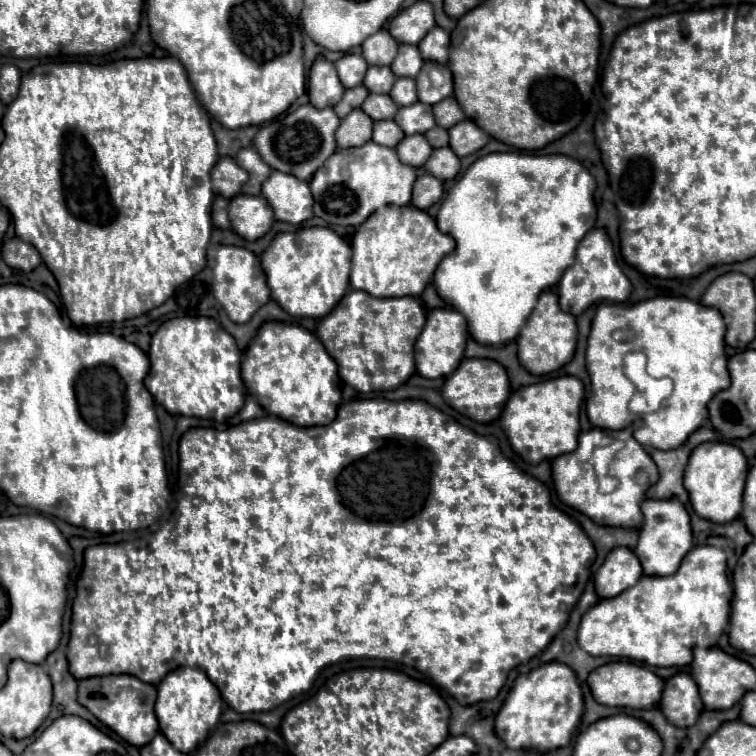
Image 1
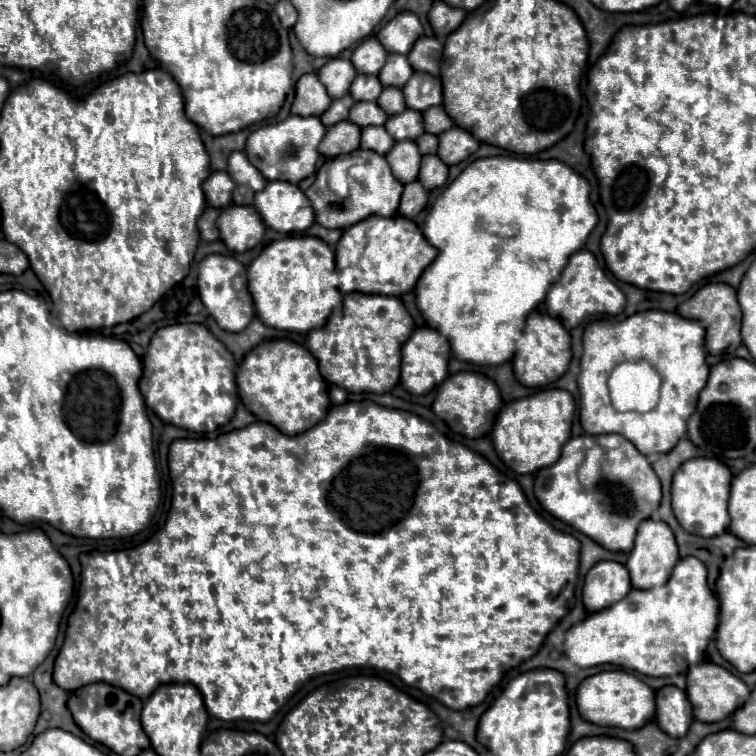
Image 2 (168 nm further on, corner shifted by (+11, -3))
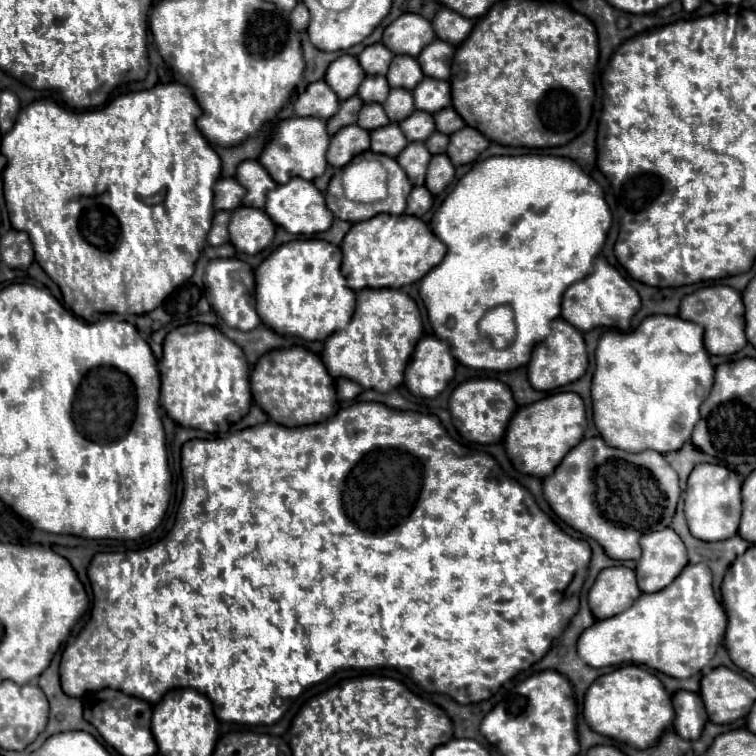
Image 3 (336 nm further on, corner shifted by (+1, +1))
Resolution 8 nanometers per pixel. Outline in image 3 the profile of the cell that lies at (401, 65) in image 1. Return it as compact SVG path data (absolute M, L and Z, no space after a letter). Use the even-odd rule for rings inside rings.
M395 56L387 72L387 80L393 88L413 90L421 78L423 72L419 68L419 62L413 56Z

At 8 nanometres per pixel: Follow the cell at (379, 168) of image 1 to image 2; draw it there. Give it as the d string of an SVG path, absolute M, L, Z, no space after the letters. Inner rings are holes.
M357 150L355 156L361 156L365 160L365 164L357 166L357 170L353 170L351 174L351 194L349 198L339 198L337 194L333 194L327 186L327 164L323 164L317 172L317 180L313 182L313 186L305 192L313 204L317 222L325 228L349 228L361 220L365 220L367 216L395 216L397 214L397 204L403 192L403 184L399 180L393 180L393 174L389 172L389 164L383 156L377 156L377 152L369 152L369 150Z

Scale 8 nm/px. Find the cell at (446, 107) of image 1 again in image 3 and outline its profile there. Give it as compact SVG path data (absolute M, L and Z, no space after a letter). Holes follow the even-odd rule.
M449 106L449 108L443 108L443 112L437 112L437 114L433 114L433 116L435 116L435 126L437 126L437 130L443 132L443 134L447 134L447 136L465 126L463 118L461 118L451 106Z

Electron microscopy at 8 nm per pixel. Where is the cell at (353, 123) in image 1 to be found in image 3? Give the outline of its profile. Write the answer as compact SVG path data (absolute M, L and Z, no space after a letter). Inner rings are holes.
M351 124L347 128L341 128L329 144L327 150L327 162L335 168L345 166L351 162L353 156L369 150L369 132L359 128L357 124Z

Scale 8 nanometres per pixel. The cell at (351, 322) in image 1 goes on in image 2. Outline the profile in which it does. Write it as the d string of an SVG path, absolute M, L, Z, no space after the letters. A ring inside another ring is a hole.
M351 292L343 298L343 310L335 312L323 328L317 328L307 334L307 350L317 358L321 376L337 384L349 392L373 392L385 394L399 382L401 370L401 346L413 332L413 318L405 310L403 302L395 296L379 296L379 294L361 294Z

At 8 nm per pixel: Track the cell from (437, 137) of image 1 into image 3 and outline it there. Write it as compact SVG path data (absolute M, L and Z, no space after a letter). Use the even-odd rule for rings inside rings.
M433 132L433 134L425 140L425 144L427 144L427 148L429 148L431 154L443 154L443 152L447 150L447 142L449 142L449 138L443 136L441 132Z

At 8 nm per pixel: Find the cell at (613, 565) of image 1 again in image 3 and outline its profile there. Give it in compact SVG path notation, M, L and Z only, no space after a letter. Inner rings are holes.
M609 566L599 572L593 588L589 590L589 608L597 620L611 618L627 610L641 590L635 572L627 566Z

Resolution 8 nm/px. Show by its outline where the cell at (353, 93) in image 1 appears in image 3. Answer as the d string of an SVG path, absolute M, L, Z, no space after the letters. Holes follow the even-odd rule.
M351 96L351 100L343 100L339 106L339 112L327 120L327 132L333 136L339 128L355 124L355 116L359 114L361 106L363 106L363 100L359 100L359 96Z

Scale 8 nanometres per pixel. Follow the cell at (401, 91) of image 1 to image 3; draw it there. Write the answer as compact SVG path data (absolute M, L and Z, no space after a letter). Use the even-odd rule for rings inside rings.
M393 88L383 104L387 116L393 120L393 122L401 122L403 118L407 118L413 110L415 110L415 104L413 104L413 96L411 92L407 92L405 88Z

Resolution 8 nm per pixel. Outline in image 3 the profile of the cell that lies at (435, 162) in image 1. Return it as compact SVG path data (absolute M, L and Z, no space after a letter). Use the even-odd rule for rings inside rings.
M439 154L439 156L433 156L431 158L431 164L429 164L429 170L427 170L427 180L425 180L425 186L433 192L433 194L439 194L445 190L445 186L453 180L455 176L455 168L449 160L447 154Z

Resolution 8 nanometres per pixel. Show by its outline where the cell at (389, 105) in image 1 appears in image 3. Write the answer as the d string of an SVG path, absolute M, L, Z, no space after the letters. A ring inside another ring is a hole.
M363 104L357 124L361 128L365 128L365 130L375 130L375 128L387 126L389 118L387 118L387 114L385 114L381 104Z

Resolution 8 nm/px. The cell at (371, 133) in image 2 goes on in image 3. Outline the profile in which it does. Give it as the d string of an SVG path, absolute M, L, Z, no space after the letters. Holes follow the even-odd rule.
M387 124L371 132L371 150L377 154L385 154L395 158L407 146L407 138L403 136L397 124Z

